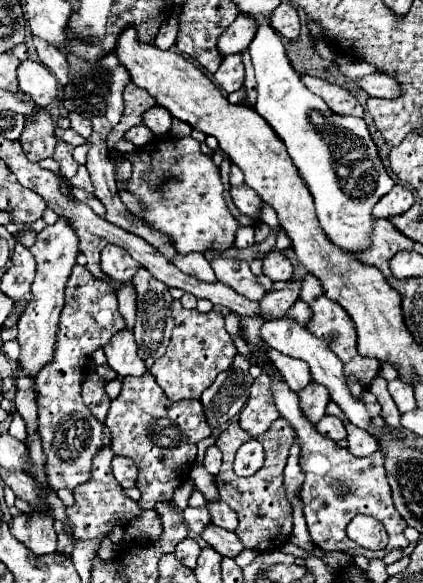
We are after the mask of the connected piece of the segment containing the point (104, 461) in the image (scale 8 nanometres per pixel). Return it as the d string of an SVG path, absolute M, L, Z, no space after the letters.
M104 447L104 451L100 449L100 455L94 457L92 461L92 477L90 481L82 483L80 487L74 489L74 497L76 497L76 505L68 507L68 519L74 527L74 537L76 539L102 539L106 537L114 525L130 525L132 521L136 521L144 509L138 507L136 501L132 501L124 489L120 487L120 483L116 483L112 471L110 471L110 461L112 461L114 453L110 447Z

